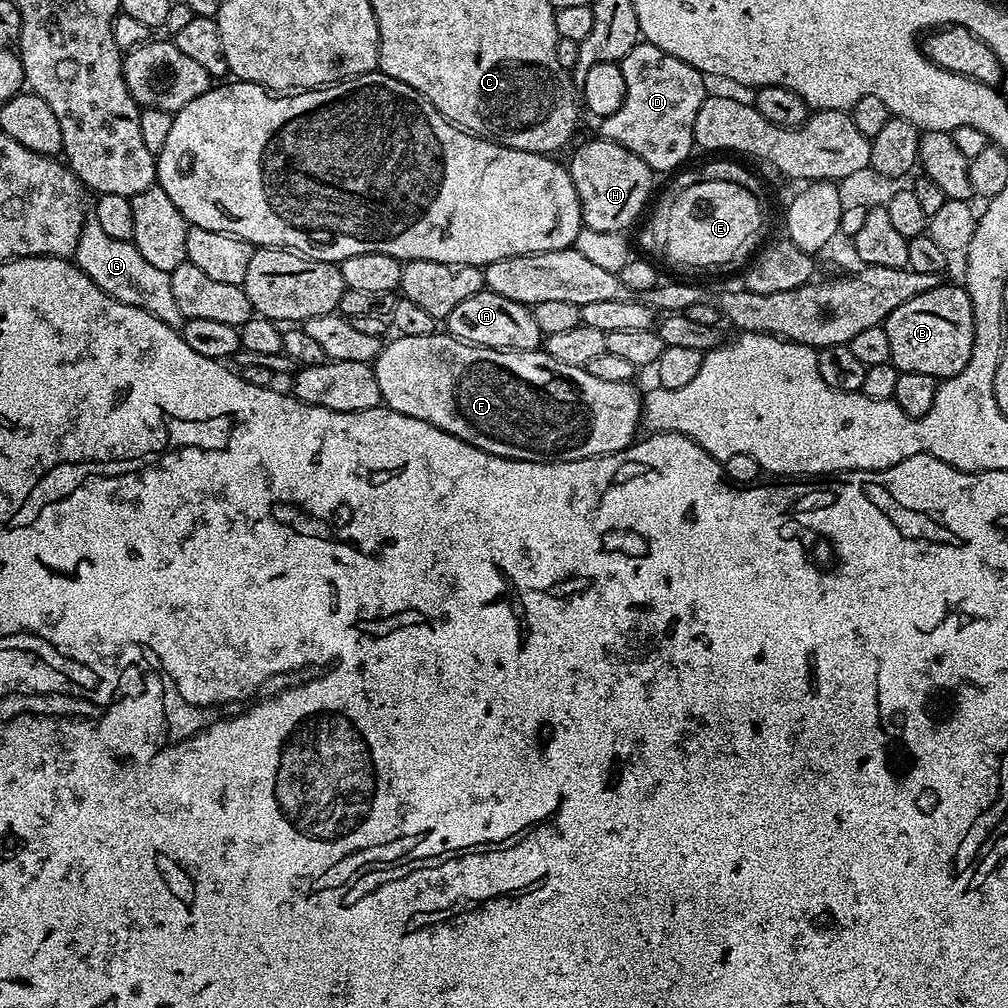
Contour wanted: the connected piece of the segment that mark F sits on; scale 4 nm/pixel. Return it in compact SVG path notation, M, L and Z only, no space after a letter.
M447 334L423 336L422 338L406 338L396 336L392 341L385 343L377 354L374 367L378 378L378 390L382 390L382 401L387 407L394 409L398 414L406 414L410 418L418 418L422 422L430 422L438 426L446 434L454 434L459 440L466 441L470 446L486 450L495 456L507 460L525 460L526 462L542 462L551 464L553 460L581 460L591 456L605 456L611 452L621 452L637 439L636 427L642 424L642 396L636 393L635 383L606 382L602 378L594 378L587 368L566 366L566 362L558 362L546 350L530 352L503 352L493 348L479 348L473 344L465 344L462 340L455 340Z

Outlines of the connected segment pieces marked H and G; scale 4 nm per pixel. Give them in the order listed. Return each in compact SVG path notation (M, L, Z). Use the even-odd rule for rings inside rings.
M595 139L578 145L572 161L566 164L578 194L580 219L583 227L590 230L623 233L628 230L624 228L632 223L635 225L645 215L648 199L652 196L654 173L642 158L638 158L638 154L630 154L630 150L618 146L618 142Z
M94 218L84 221L84 229L74 253L74 263L103 292L118 298L118 302L126 302L126 306L138 306L154 314L154 318L166 322L166 326L183 329L186 318L178 310L178 302L174 302L174 289L170 287L168 273L150 266L150 262L138 254L131 240L110 238L110 234L103 232L102 226L98 226Z

